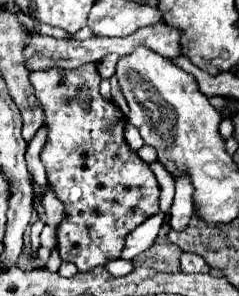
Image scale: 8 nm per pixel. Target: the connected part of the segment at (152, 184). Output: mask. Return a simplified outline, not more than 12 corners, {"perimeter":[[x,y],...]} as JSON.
{"perimeter":[[96,63],[32,71],[60,257],[118,259],[160,211]]}

